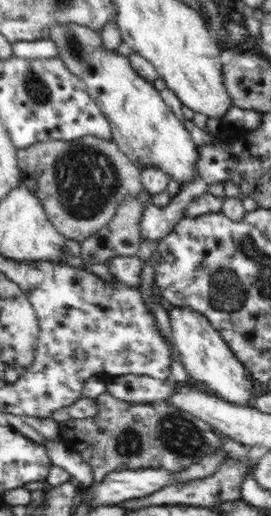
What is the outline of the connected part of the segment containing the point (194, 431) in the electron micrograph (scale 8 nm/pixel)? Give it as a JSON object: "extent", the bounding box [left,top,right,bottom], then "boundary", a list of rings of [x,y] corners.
{"extent":[59,392,223,483],"boundary":[[[104,392],[95,398],[95,403],[98,415],[59,423],[60,441],[92,467],[94,483],[102,482],[112,472],[126,469],[166,469],[180,473],[200,463],[205,454],[223,449],[223,443],[209,423],[166,400],[134,404]]]}

